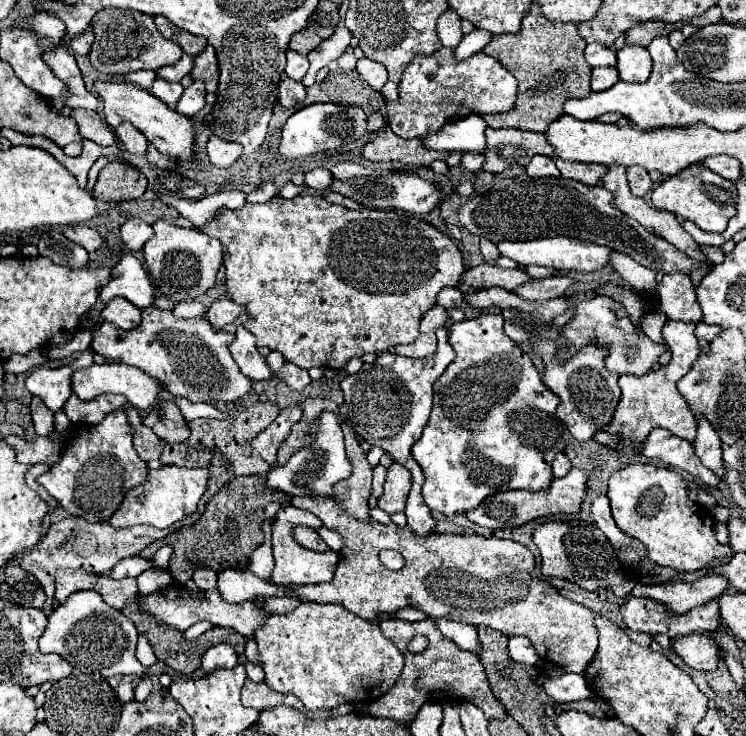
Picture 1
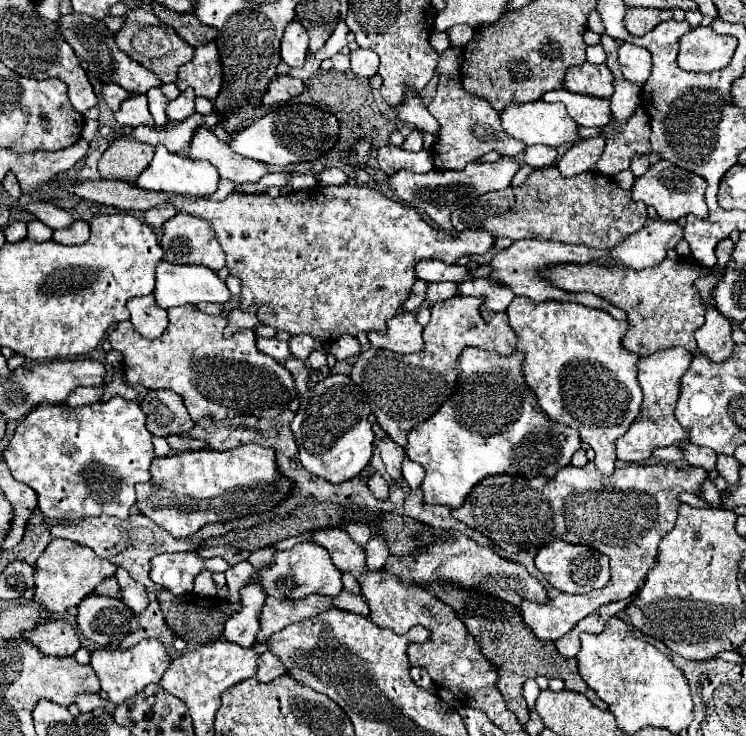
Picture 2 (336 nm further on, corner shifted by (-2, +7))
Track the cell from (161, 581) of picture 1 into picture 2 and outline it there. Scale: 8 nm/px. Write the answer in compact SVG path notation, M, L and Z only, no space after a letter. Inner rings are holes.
M117 568L115 578L117 578L117 584L121 586L123 602L125 602L133 612L143 612L143 610L147 608L145 588L141 588L141 584L137 584L135 580L131 580L129 574L125 572L125 568Z

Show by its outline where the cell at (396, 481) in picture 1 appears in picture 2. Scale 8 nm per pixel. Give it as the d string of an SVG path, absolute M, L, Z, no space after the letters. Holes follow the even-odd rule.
M383 438L377 442L377 448L381 452L381 460L385 464L385 470L387 474L393 478L393 480L399 480L401 478L401 462L405 458L405 450L395 444L391 438Z

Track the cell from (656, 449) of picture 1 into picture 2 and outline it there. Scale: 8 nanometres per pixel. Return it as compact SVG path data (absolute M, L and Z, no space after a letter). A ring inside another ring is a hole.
M659 446L659 448L653 448L651 456L657 458L657 460L663 460L663 462L679 462L683 458L683 454L681 454L681 450L677 450L677 446L665 446L665 448Z

